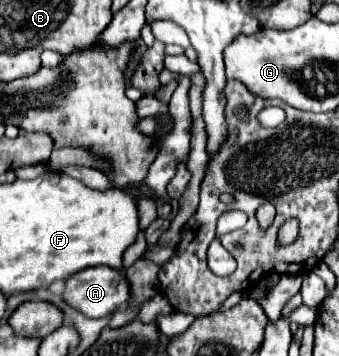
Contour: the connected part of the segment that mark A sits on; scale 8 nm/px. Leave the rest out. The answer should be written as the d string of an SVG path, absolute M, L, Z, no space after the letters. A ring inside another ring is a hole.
M93 266L91 270L81 270L65 280L65 302L89 318L103 318L123 308L129 300L129 280L123 270L111 270L109 266Z

